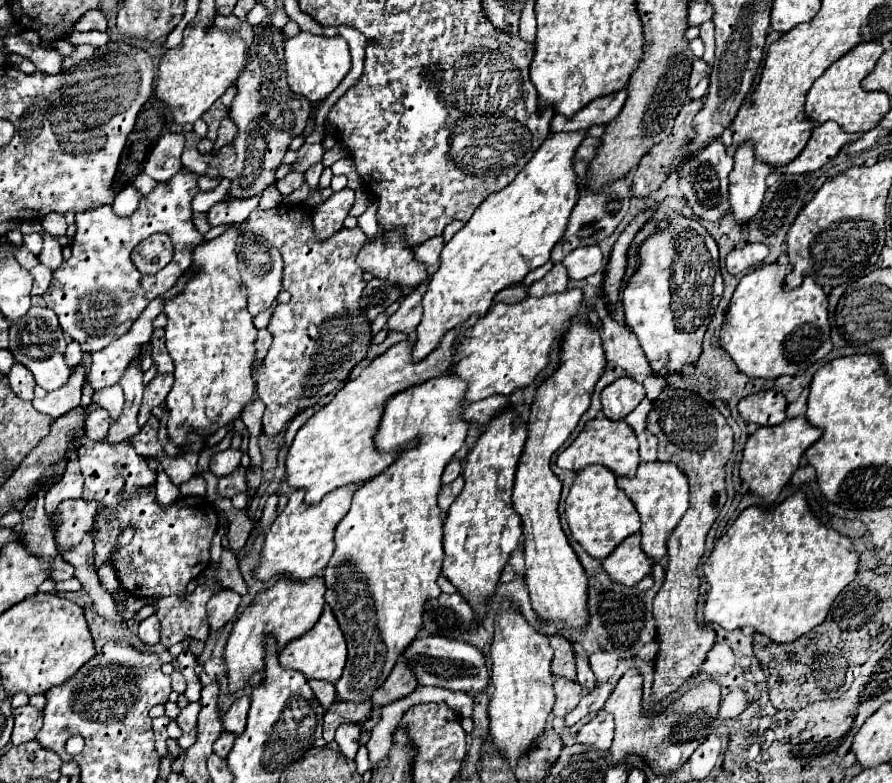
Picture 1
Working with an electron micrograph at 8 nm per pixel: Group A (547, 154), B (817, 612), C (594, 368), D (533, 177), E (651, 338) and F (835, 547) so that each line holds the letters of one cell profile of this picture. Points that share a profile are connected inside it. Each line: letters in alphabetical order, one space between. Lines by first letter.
A D
B F
C
E

